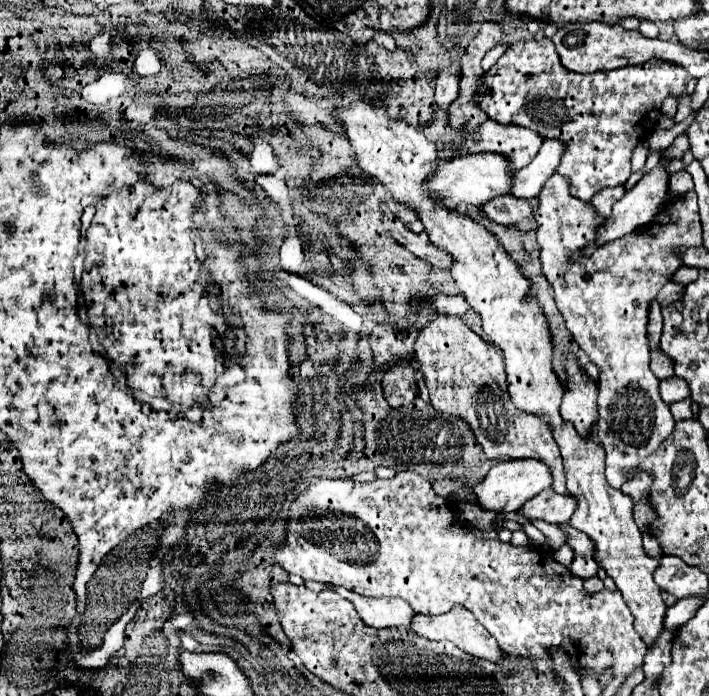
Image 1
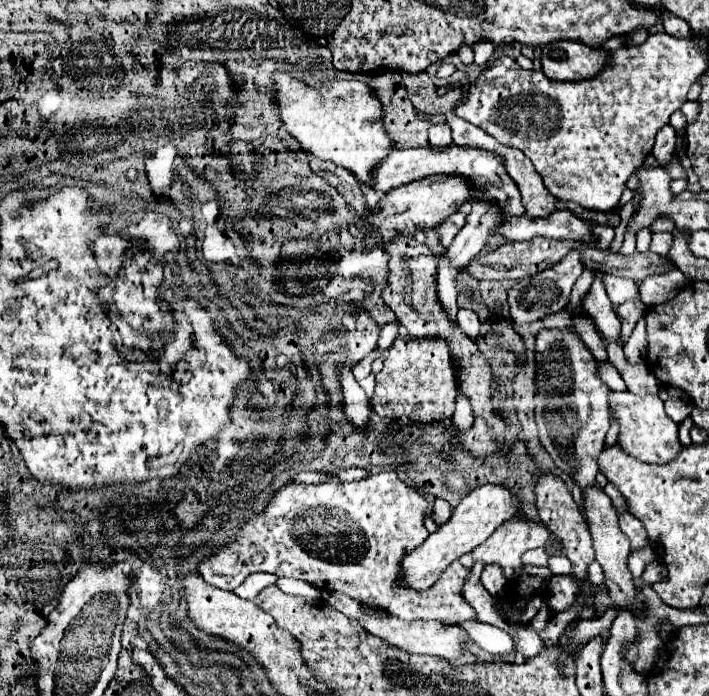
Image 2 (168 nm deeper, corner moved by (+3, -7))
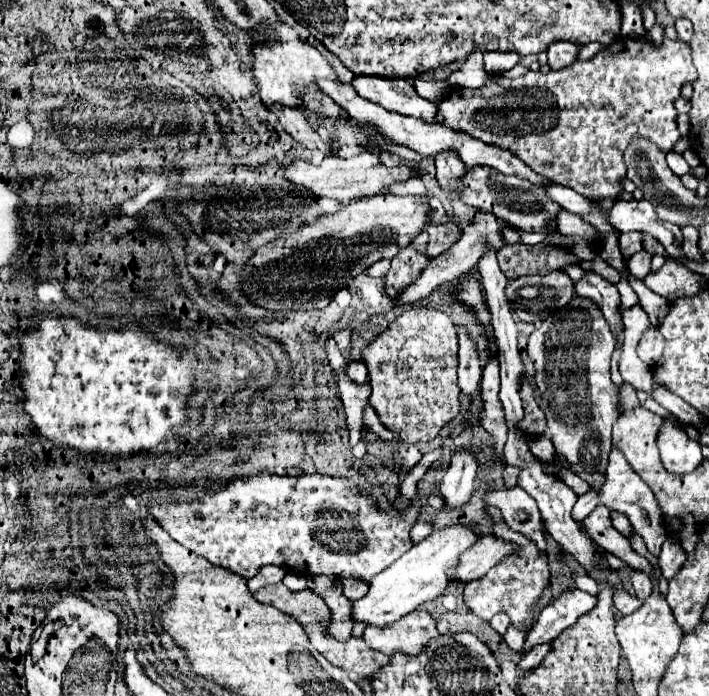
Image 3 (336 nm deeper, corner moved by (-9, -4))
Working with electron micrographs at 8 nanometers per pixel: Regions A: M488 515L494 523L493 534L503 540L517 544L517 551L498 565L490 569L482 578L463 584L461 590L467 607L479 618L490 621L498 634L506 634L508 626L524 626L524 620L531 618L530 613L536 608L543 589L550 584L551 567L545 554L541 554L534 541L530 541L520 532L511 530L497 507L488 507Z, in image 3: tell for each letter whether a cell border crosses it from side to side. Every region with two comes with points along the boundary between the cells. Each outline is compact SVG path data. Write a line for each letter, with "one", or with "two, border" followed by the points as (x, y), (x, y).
A: two, border (488, 620), (503, 609), (511, 624)

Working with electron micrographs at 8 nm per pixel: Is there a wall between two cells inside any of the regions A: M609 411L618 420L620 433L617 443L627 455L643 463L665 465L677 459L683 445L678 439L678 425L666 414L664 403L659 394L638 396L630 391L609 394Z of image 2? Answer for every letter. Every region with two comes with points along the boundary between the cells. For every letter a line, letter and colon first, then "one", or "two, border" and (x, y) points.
A: one

